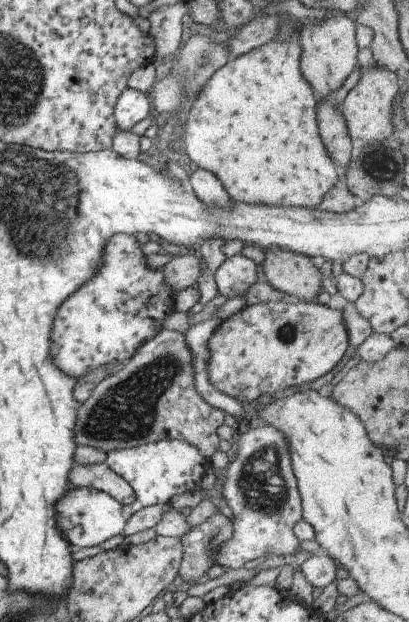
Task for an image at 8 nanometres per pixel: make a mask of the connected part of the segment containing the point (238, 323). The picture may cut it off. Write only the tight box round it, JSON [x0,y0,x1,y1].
[208,300,348,406]

